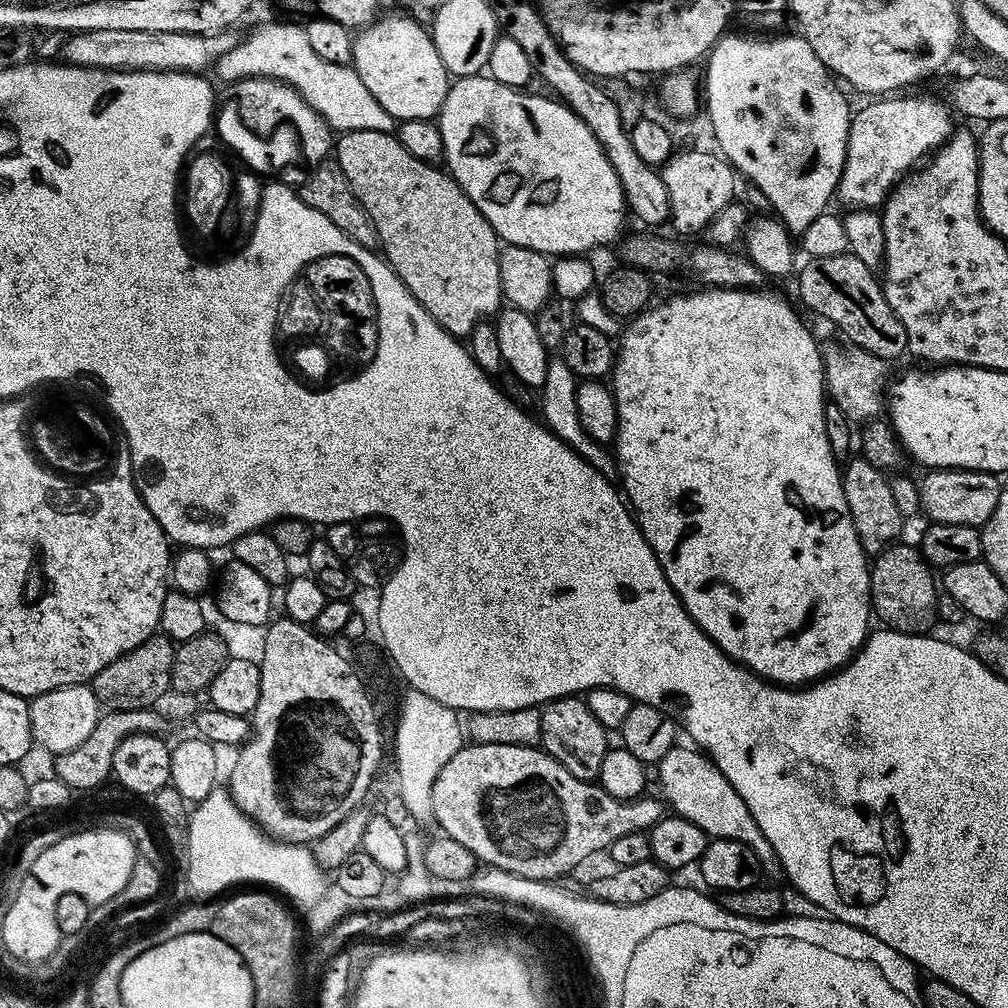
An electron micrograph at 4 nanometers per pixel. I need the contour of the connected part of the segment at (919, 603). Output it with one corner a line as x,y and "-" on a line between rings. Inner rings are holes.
904,543
888,545
871,561
872,610
875,619
880,619
885,629
918,636
927,633
932,623
937,623
938,580
932,577
933,569
920,553
919,547
912,545
911,548

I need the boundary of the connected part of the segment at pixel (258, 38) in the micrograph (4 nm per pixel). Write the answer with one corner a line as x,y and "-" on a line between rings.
272,20
269,24
258,25
245,40
244,37
237,39
236,45
226,50
226,54
222,54
222,58
216,60
214,72
224,80
232,80
231,82
249,80
251,76
265,76
271,80
280,80
292,87
315,112
322,114
329,128
340,134
358,130
392,132
398,124
389,112
382,110
382,102
378,102
374,94
366,90
366,82
358,78
355,68
338,62
326,62
326,58
321,58
310,47
310,41
306,39
306,30
299,23
283,24
280,20

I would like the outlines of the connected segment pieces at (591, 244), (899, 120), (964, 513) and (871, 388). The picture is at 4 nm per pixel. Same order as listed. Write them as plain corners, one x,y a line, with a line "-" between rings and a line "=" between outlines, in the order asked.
487,74
461,76
453,79
438,117
447,171
456,181
457,186
468,195
470,202
474,202
474,206
478,206
480,213
490,222
490,226
505,245
526,246
530,250
538,250
552,258
588,254
591,253
591,248
604,248
607,244
612,243
615,245
625,231
623,228
626,205
624,191
614,174
614,166
610,166
598,138
594,138
594,134
590,130
590,126
586,126
586,122
582,122
582,118
578,118
578,114
574,114
568,109
567,104
556,98
547,100
544,96
531,96
530,93
531,91
528,90
502,86
502,82
492,79
=
912,94
873,99
868,102
872,104
851,117
844,169
840,171
840,183
836,186
836,196
845,204
845,209
879,209
892,189
952,135
953,113
943,99
908,95
=
938,468
919,477
920,510
933,524
983,527
998,504
1000,480
988,472
968,472
965,468
=
827,344
823,347
821,360
824,366
825,391
831,403
838,406
842,414
853,424
864,424
877,419
886,404
886,387
889,363
862,351
855,346

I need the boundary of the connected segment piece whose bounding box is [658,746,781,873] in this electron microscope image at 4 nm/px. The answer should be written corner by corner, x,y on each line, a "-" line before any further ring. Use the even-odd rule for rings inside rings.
677,746
670,750
670,754
666,754
666,758
662,758
658,765
658,771
660,771
660,788
664,791
663,799
666,801
668,799
668,804
673,813
675,815
681,816
682,818
686,818
690,822
694,822
694,826
698,826
701,828
709,838
715,838
717,840
733,840
734,842
742,842
746,846
750,846
750,850
754,850
754,854
761,862
763,871
765,873
768,872
777,872
781,871
780,859
776,856
776,851
774,850
774,846
770,846
770,842
766,842
766,834
762,834
762,830
758,830
758,822
754,822
754,814
750,814
750,810
746,806
746,802
742,802
742,798
738,794
738,790
734,790
734,786
730,786
730,782
726,778
726,774
722,774
722,770
718,770
718,766
716,763
711,760
703,751
697,750
695,747
687,746
688,748
683,748
683,746

